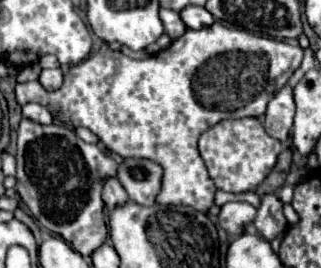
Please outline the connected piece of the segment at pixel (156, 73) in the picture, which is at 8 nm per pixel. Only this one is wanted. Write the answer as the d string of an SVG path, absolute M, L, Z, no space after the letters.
M216 22L216 24L212 24L212 26L208 26L208 28L202 28L202 30L186 30L180 38L172 40L172 44L170 44L168 48L164 48L164 50L160 50L160 52L156 52L156 54L152 54L152 56L148 56L148 58L144 58L144 60L134 60L134 58L124 56L122 52L110 50L108 44L104 42L104 44L100 46L100 50L98 50L92 58L86 58L86 60L82 60L80 64L76 64L76 66L72 66L72 68L68 70L68 74L64 76L64 84L62 84L60 90L48 92L48 90L44 90L44 86L42 86L40 82L16 84L16 102L18 102L20 106L24 106L24 104L28 104L28 102L42 104L42 106L46 106L46 108L52 112L52 116L54 116L56 120L60 120L62 124L72 126L72 128L78 128L78 126L88 128L90 132L94 132L94 134L106 144L106 148L110 148L112 152L120 154L122 158L146 158L146 160L158 162L158 164L162 166L164 174L162 174L162 190L158 192L156 202L158 202L158 204L182 204L182 206L190 206L190 208L194 208L194 210L206 212L206 210L214 204L216 186L214 186L214 182L210 180L210 176L208 176L208 172L206 172L206 166L204 166L204 162L202 162L202 158L200 158L200 154L198 154L196 142L198 142L200 134L202 134L204 130L208 130L210 126L218 124L220 120L228 120L228 118L248 118L248 116L250 116L250 118L258 118L258 116L262 116L262 114L266 112L268 100L274 98L274 94L278 94L278 90L282 90L282 86L286 86L288 78L290 78L290 76L294 74L294 70L300 66L302 56L304 56L304 50L302 50L300 46L290 46L290 44L280 42L280 40L262 38L262 36L250 34L248 30L226 28L226 26L222 26L222 24Z

